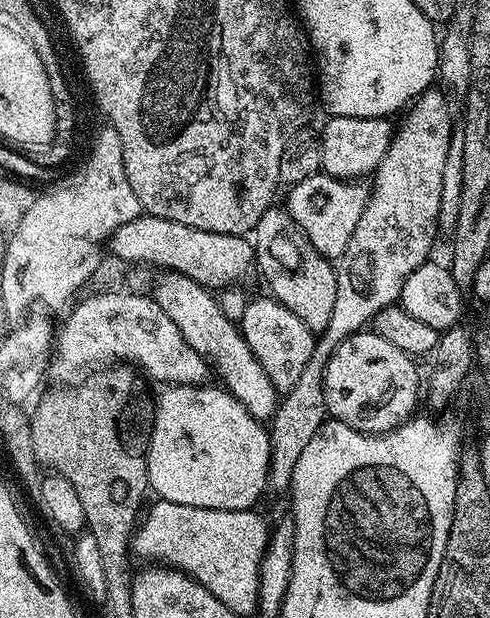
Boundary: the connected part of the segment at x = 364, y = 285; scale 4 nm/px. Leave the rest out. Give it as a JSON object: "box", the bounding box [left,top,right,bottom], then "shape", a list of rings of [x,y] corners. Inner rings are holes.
{"box":[266,89,456,496],"shape":[[[437,89],[428,90],[418,96],[409,104],[405,115],[406,120],[400,125],[397,124],[388,153],[380,161],[378,170],[373,172],[374,187],[372,183],[369,188],[370,200],[366,203],[364,213],[360,213],[360,222],[352,232],[352,241],[348,241],[348,249],[344,249],[344,253],[336,261],[336,305],[332,308],[332,318],[328,320],[325,330],[317,336],[312,357],[308,365],[304,365],[304,374],[300,376],[300,381],[296,381],[296,385],[292,385],[292,389],[281,396],[279,405],[274,410],[274,417],[269,420],[270,472],[266,478],[269,494],[285,496],[289,492],[296,461],[300,461],[308,441],[316,437],[316,429],[320,429],[320,425],[328,418],[324,401],[324,369],[328,369],[332,353],[349,335],[363,330],[385,307],[395,306],[401,300],[408,273],[420,269],[420,265],[424,265],[431,258],[430,250],[434,247],[434,238],[440,235],[437,214],[440,212],[444,163],[448,158],[449,139],[456,123],[454,119],[450,120],[450,107]]]}

